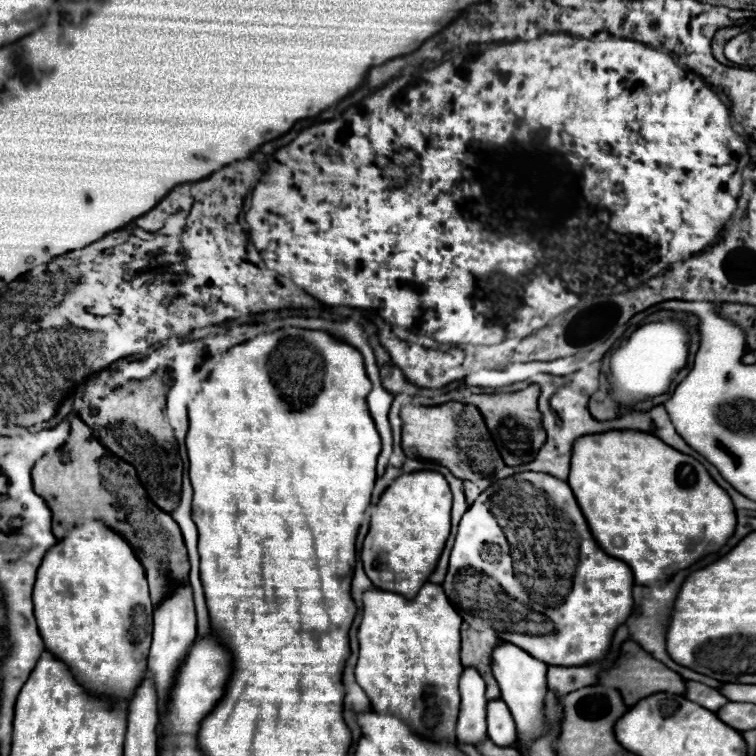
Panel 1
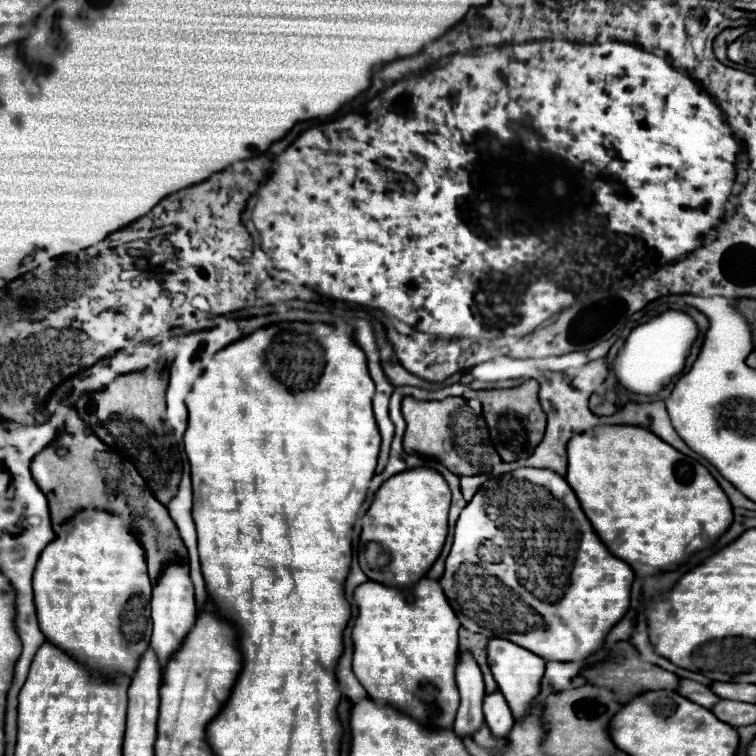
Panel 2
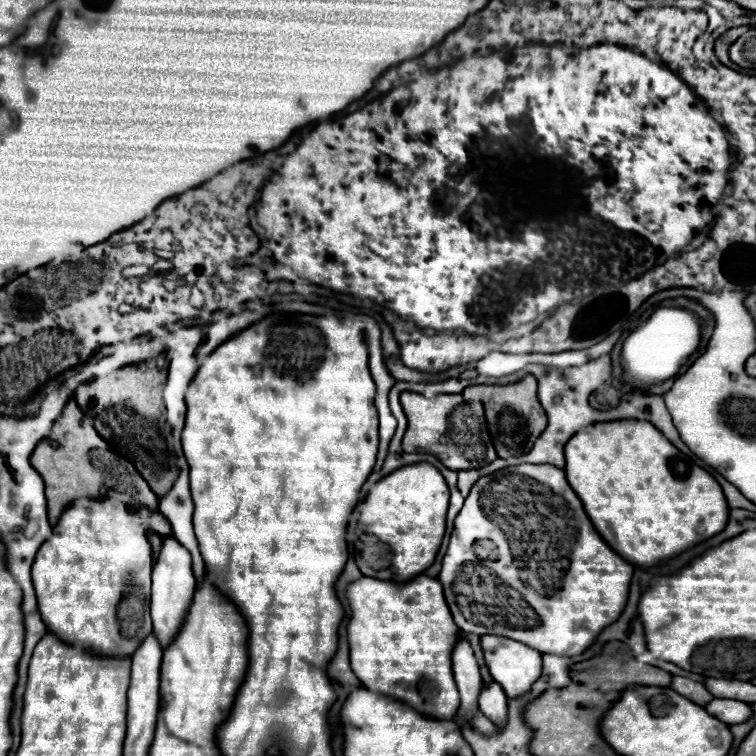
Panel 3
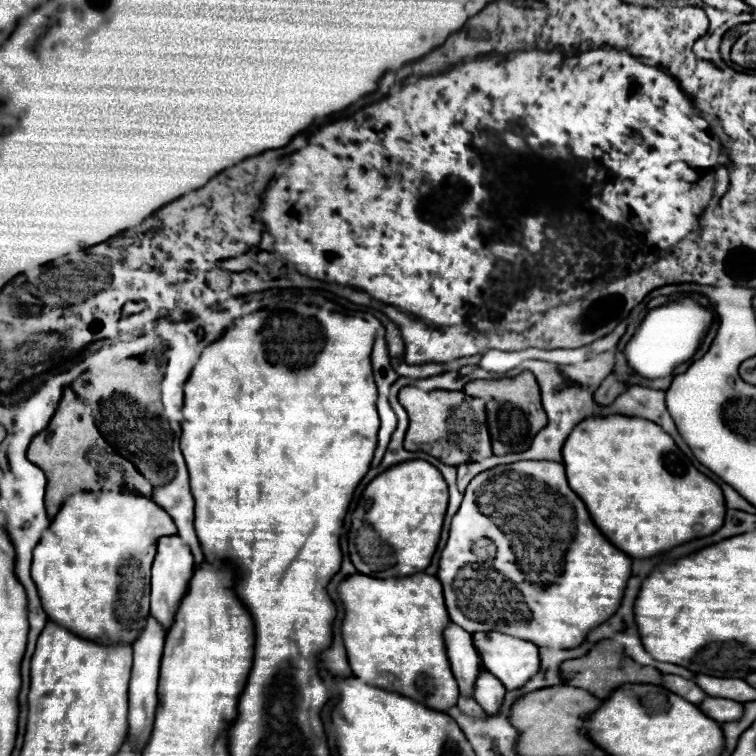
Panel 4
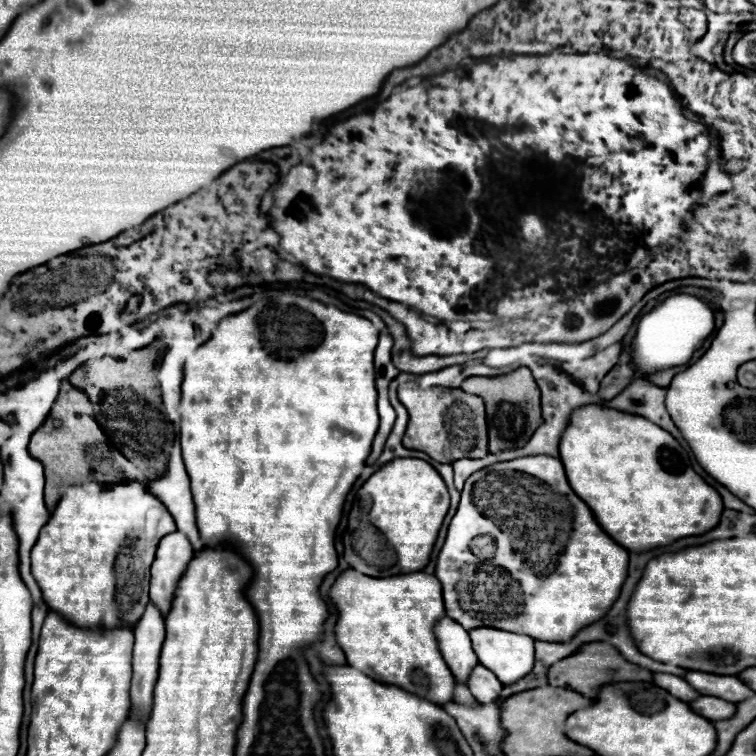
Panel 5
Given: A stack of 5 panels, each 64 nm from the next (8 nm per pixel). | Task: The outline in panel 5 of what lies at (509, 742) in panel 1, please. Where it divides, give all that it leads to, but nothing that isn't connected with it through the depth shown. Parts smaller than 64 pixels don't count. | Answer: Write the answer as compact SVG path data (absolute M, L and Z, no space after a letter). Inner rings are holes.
M476 664L468 676L468 688L478 702L496 702L502 690L502 682L484 666Z

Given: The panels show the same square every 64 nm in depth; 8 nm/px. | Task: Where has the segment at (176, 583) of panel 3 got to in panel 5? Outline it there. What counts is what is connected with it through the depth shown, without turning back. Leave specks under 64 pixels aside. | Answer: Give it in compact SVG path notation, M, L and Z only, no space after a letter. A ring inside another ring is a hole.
M172 532L160 540L152 564L150 598L160 608L162 616L168 614L176 582L180 580L180 574L184 572L184 566L190 560L192 560L192 546L184 534Z

